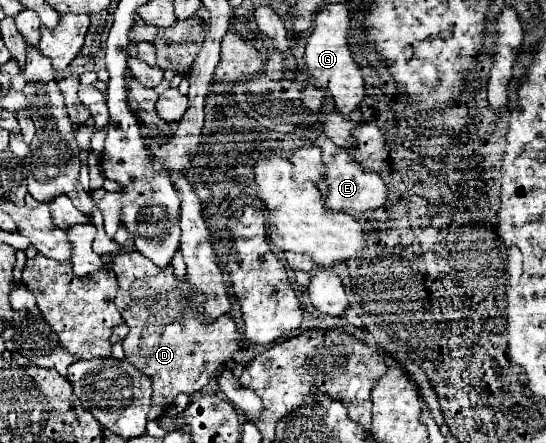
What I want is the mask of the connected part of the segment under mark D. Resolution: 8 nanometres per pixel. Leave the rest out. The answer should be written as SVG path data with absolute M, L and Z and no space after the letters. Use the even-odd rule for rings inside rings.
M133 251L117 255L111 269L119 283L115 305L123 321L131 327L121 343L125 359L143 375L151 377L153 401L149 419L159 419L179 393L193 395L205 387L209 379L217 375L221 365L235 351L243 349L245 337L239 333L231 315L219 317L213 325L203 325L193 313L183 313L179 301L175 301L171 289L167 289L167 285L171 285L167 279L173 275L173 267L159 269L153 261Z

